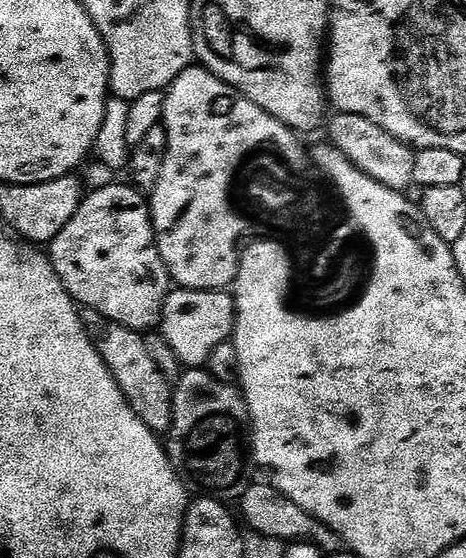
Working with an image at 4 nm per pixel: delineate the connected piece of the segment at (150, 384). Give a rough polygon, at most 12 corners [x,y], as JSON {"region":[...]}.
{"region":[[96,310],[83,327],[137,416],[170,431],[172,383],[145,337]]}

